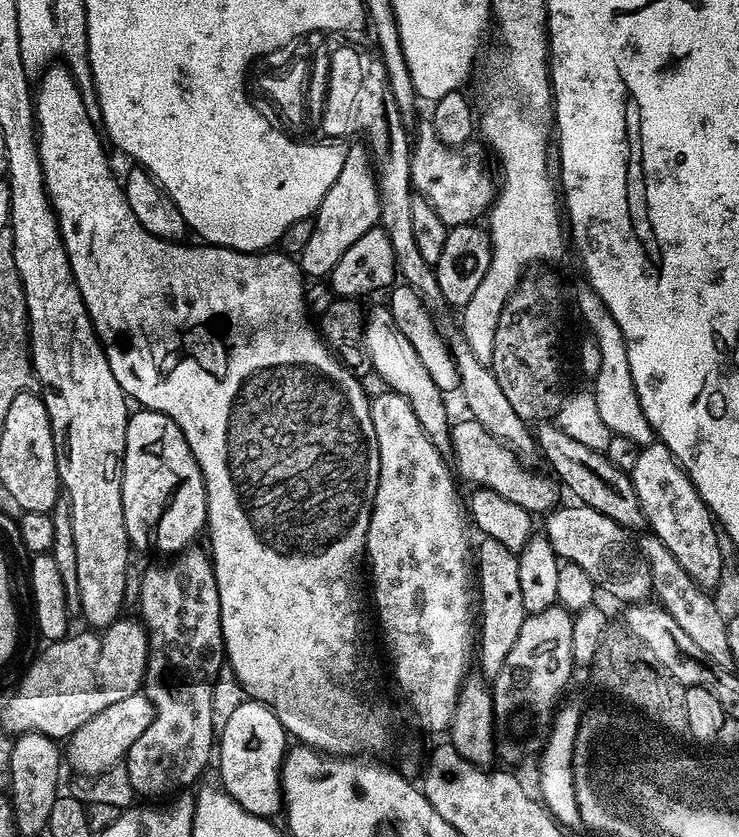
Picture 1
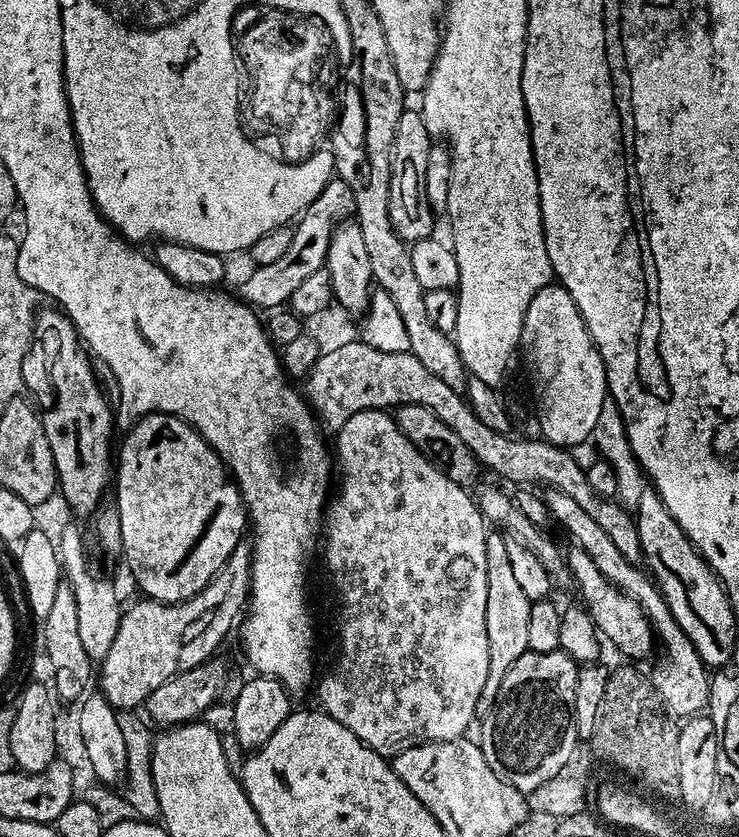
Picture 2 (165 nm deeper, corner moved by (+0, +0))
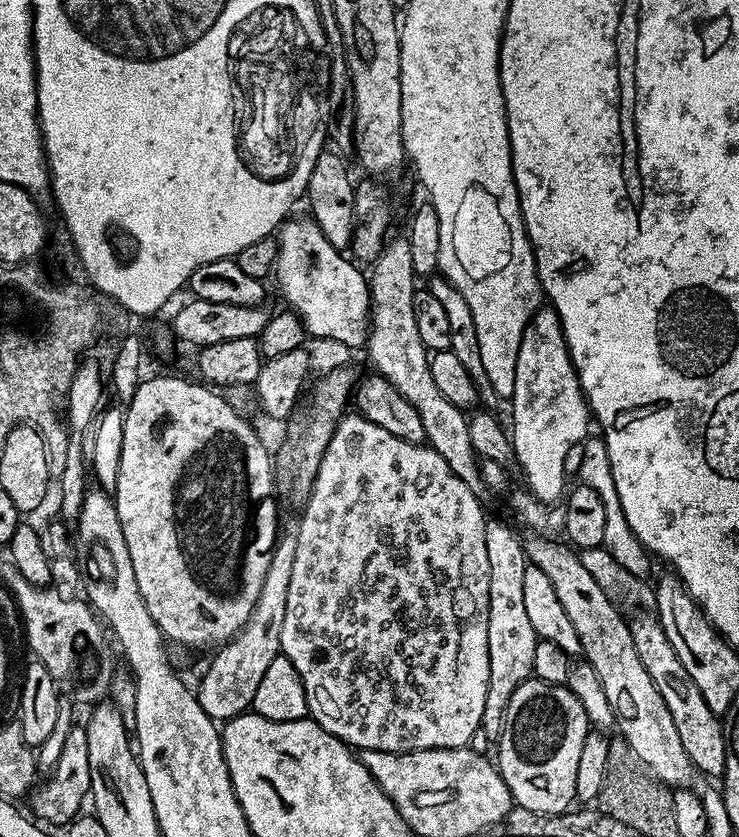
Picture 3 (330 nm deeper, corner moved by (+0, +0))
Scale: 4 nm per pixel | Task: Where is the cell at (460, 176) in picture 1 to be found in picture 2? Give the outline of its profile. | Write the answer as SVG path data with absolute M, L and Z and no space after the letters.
M406 110L400 115L398 126L394 130L392 161L390 162L390 222L405 242L426 240L433 235L434 213L430 205L422 199L426 154L433 142L433 137L428 135L426 122L419 111Z

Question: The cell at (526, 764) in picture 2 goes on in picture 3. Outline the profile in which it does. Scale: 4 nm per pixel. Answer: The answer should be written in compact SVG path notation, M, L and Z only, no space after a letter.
M530 678L510 694L506 718L498 747L500 776L506 782L513 801L519 807L552 817L566 813L576 800L574 782L578 778L578 758L588 737L590 725L582 702L562 684Z

